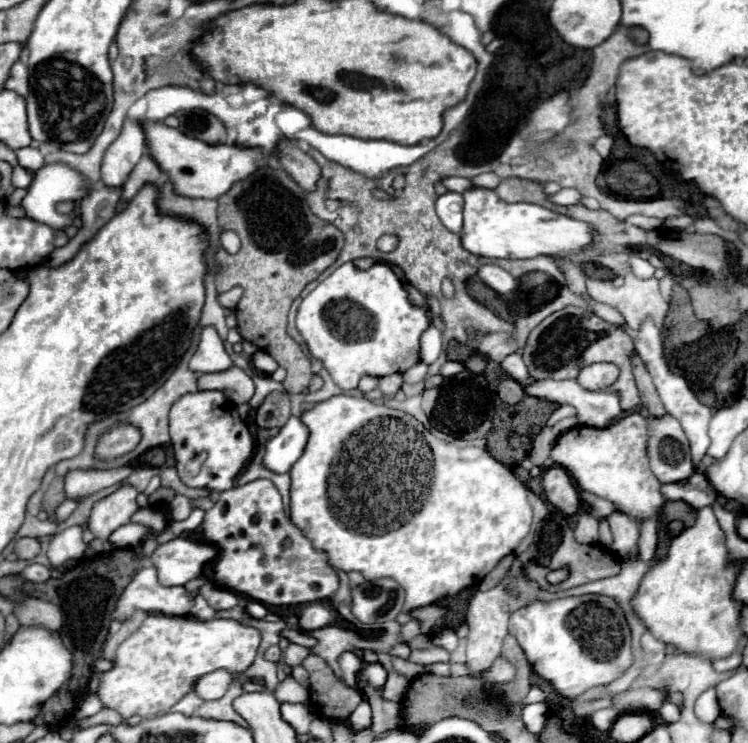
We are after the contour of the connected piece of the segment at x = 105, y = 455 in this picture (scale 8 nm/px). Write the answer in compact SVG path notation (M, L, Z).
M118 424L102 436L96 448L96 456L100 460L124 456L126 452L134 450L134 444L138 444L138 428L130 424Z

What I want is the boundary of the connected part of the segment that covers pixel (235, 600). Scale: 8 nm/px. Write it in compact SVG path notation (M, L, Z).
M206 582L204 586L200 586L198 592L206 598L206 602L214 610L230 610L230 608L234 608L234 606L240 604L240 598L234 592L224 590L224 588L218 588L212 582Z

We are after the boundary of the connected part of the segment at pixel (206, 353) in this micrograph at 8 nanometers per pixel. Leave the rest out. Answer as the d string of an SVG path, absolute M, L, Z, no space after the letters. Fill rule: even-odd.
M214 326L200 328L200 342L194 356L188 362L188 368L196 374L206 372L222 372L232 366L230 356L224 350L224 344Z

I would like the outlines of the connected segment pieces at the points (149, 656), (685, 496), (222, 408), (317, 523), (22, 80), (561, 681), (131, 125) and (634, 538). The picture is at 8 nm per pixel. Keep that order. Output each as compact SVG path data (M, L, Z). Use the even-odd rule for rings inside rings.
M154 614L144 620L136 634L124 640L116 652L114 668L104 672L98 688L98 698L106 708L114 708L122 718L134 714L148 718L158 712L168 712L184 694L192 692L192 684L218 668L232 674L242 674L256 656L260 632L242 626L236 620L202 622L190 616Z
M692 474L686 482L678 482L678 484L664 484L662 494L664 498L670 500L684 500L696 510L704 506L712 506L718 498L718 492L710 486L704 474Z
M194 392L182 396L170 410L170 436L176 456L176 470L184 484L194 488L206 488L224 492L226 488L234 486L236 476L248 464L254 452L254 438L248 426L242 422L240 414L234 410L222 392ZM198 452L208 452L208 458L198 474L190 474L186 470L186 462L194 458Z
M338 394L328 400L322 400L312 406L312 410L306 410L300 416L302 424L308 428L308 442L304 448L304 454L294 462L290 468L290 518L292 522L302 530L302 534L312 542L312 546L318 552L324 552L328 556L328 564L332 568L344 570L344 572L360 572L366 580L376 578L392 578L406 590L406 608L404 612L430 606L446 596L456 596L460 590L480 582L480 576L484 572L490 572L502 556L508 556L516 552L518 544L526 538L532 522L532 508L528 502L528 490L526 486L512 474L508 466L494 460L484 448L466 446L458 448L454 444L446 444L432 436L416 418L412 418L406 412L392 410L384 404L374 404L368 398L362 396L350 396L350 394Z
M18 60L16 64L14 64L14 68L12 68L12 72L10 72L10 78L8 78L8 82L6 82L6 88L10 88L10 90L14 90L14 92L18 92L20 96L28 96L28 68Z
M578 596L552 602L534 602L510 616L510 634L518 640L528 662L532 664L532 670L540 678L548 680L564 698L576 698L588 688L610 684L612 680L622 676L624 670L632 664L630 628L626 624L622 608L618 608L618 604L614 604L614 600L610 598Z
M126 120L120 136L110 144L102 160L102 184L108 188L120 188L128 180L130 172L144 154L142 122Z
M614 512L608 516L612 534L614 534L614 542L610 546L612 552L616 552L616 556L620 560L628 560L630 556L638 554L638 536L640 536L640 526L634 518Z

